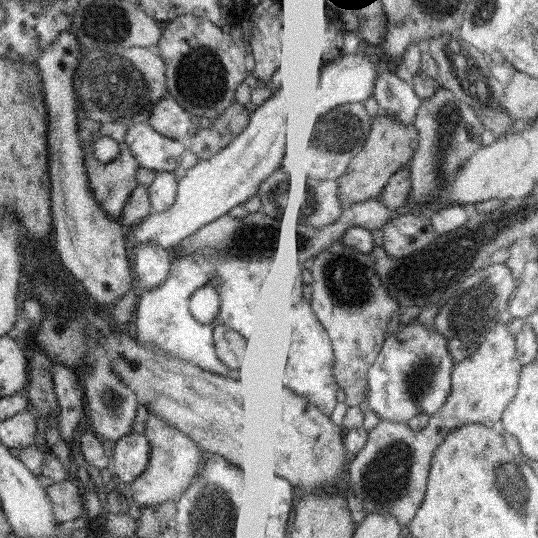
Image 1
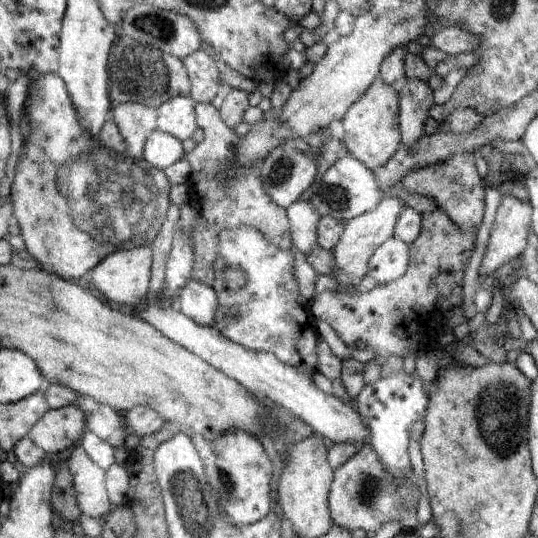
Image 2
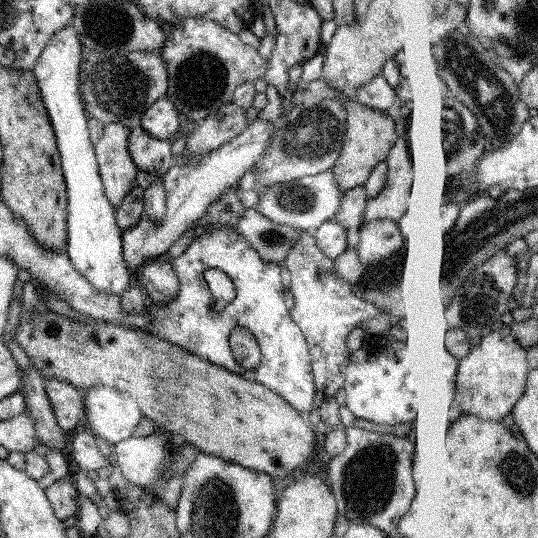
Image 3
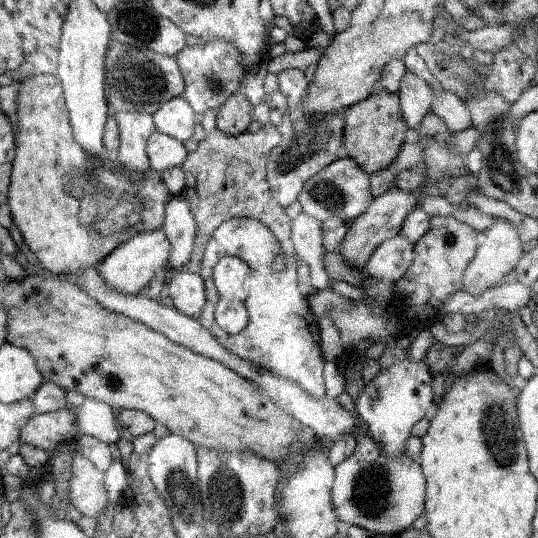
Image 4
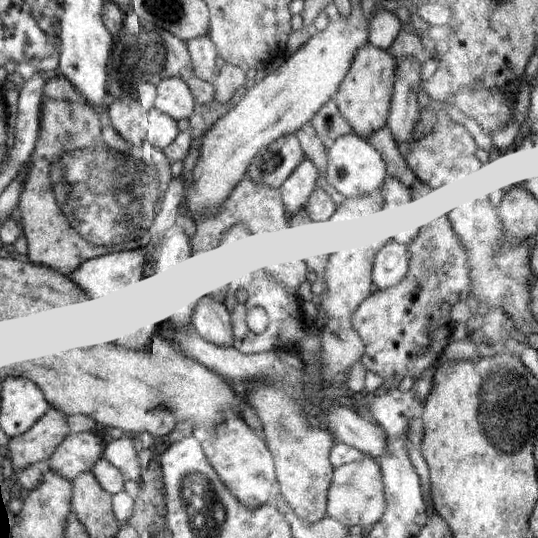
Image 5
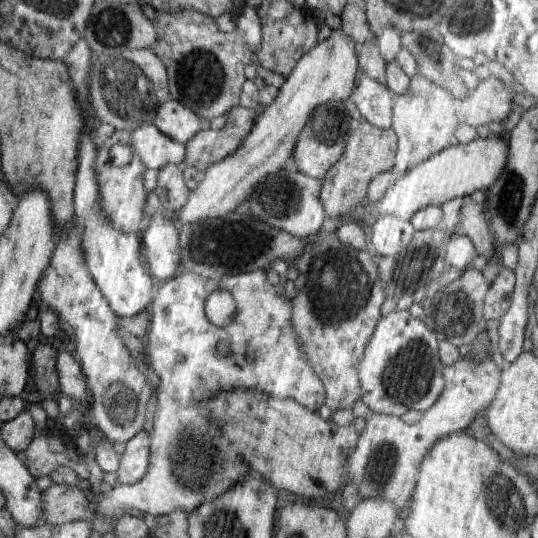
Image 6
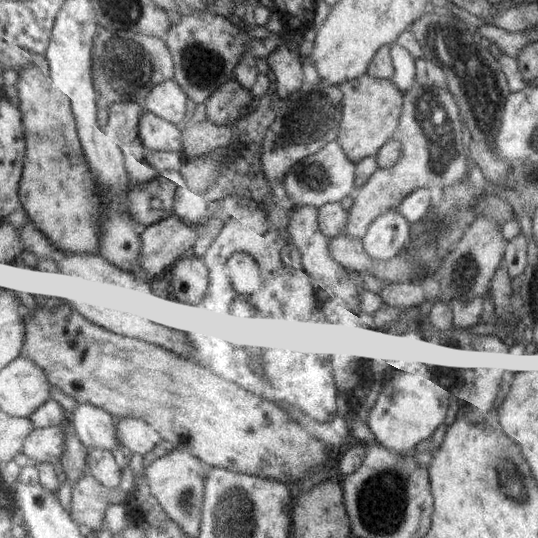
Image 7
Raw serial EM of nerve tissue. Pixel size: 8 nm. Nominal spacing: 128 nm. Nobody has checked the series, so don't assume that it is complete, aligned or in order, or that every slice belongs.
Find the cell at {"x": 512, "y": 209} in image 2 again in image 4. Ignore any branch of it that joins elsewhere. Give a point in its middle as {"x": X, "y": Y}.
{"x": 501, "y": 250}

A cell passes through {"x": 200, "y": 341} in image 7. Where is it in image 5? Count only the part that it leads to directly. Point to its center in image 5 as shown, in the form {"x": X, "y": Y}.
{"x": 250, "y": 283}

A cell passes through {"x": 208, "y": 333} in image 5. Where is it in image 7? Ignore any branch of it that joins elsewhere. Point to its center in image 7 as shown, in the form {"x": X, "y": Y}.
{"x": 190, "y": 281}

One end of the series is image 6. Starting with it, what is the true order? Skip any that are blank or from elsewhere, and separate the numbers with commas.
6, 1, 3, 7, 4, 2, 5

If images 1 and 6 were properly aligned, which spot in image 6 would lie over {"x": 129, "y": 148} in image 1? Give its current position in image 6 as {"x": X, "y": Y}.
{"x": 142, "y": 150}

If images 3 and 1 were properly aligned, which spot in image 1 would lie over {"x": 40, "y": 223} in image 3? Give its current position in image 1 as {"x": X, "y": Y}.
{"x": 25, "y": 220}

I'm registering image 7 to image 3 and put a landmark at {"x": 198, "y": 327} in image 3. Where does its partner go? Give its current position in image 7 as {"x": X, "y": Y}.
{"x": 212, "y": 345}

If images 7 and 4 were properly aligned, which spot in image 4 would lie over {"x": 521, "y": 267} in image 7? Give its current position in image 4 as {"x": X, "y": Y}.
{"x": 529, "y": 283}

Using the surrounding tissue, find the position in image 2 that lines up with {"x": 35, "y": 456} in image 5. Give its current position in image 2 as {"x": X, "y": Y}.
{"x": 29, "y": 429}

